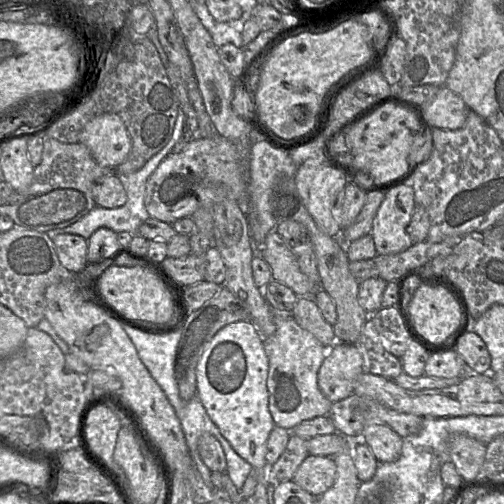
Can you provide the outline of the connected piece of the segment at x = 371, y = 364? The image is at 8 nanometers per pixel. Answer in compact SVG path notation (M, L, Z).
M369 317L354 345L362 355L366 372L391 380L404 372L401 359L386 351Z

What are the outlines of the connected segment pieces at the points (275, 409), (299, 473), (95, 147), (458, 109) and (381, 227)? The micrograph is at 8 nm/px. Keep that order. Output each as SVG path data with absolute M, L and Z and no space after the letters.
M274 311L276 330L273 335L263 338L263 345L269 360L267 377L268 407L275 426L292 430L305 420L326 416L332 402L328 400L318 386L318 371L325 359L328 348L313 334L303 329L291 315L291 311Z
M308 455L293 476L293 481L315 497L330 489L336 480L333 457Z
M103 113L90 120L80 133L78 143L87 146L100 166L108 168L117 168L131 150L127 128L114 113Z
M442 86L430 103L420 104L418 107L428 129L460 129L464 126L469 111L462 98L447 86Z
M410 183L386 192L371 230L378 255L396 254L413 245L407 227L414 208L414 190Z

